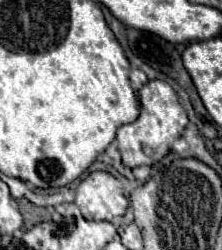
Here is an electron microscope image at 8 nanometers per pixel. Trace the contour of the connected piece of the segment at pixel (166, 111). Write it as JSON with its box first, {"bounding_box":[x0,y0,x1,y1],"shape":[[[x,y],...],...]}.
{"bounding_box":[116,79,188,167],"shape":[[[160,79],[148,81],[140,91],[140,117],[134,123],[122,125],[116,133],[118,151],[122,153],[122,163],[126,167],[138,167],[138,165],[154,165],[158,163],[172,147],[174,139],[182,135],[184,127],[188,125],[188,117],[184,107],[178,101],[178,95],[174,89]]]}

